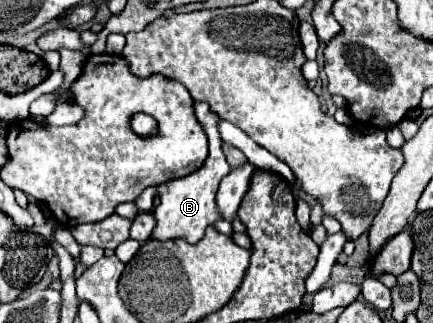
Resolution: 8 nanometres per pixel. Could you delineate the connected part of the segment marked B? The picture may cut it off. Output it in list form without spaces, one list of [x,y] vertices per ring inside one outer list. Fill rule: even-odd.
[[[199,101],[193,103],[193,109],[195,109],[195,115],[203,123],[203,129],[209,137],[209,157],[201,169],[197,169],[195,173],[185,175],[181,179],[169,181],[161,189],[161,203],[153,209],[153,215],[157,219],[157,227],[153,229],[151,239],[155,239],[155,241],[169,241],[169,239],[183,237],[187,243],[193,245],[203,237],[203,233],[209,225],[213,225],[215,221],[221,219],[221,213],[217,211],[217,203],[215,203],[215,193],[217,193],[219,181],[231,171],[231,167],[227,165],[225,155],[221,151],[221,137],[217,131],[219,117],[209,109],[209,105],[199,103]]]

